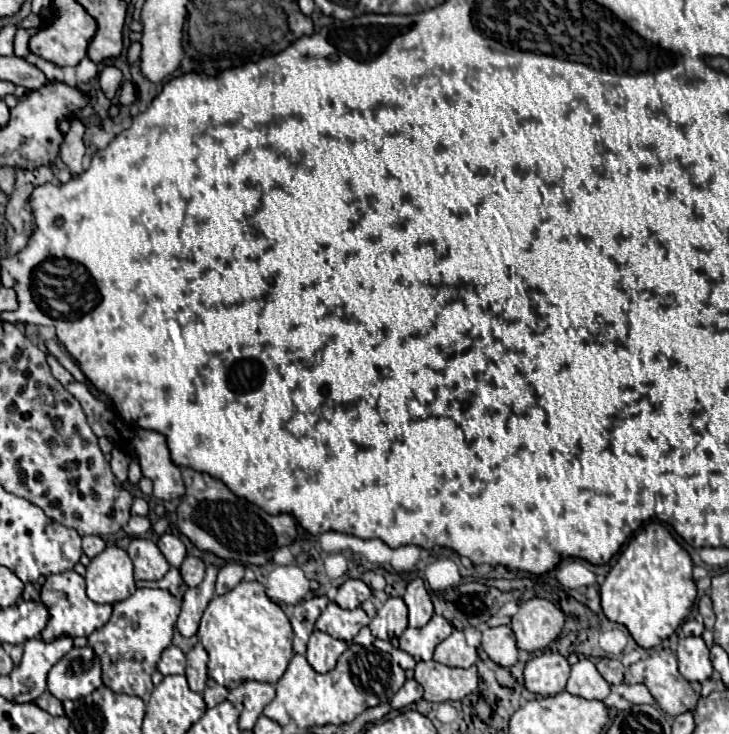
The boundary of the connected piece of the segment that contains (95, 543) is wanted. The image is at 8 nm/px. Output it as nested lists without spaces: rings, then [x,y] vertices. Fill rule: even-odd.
[[[85,535],[83,537],[83,553],[91,559],[97,553],[101,553],[105,549],[105,541],[99,535]]]

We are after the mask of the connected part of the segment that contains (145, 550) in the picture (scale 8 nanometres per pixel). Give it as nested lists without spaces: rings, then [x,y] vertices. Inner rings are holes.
[[[135,537],[129,543],[127,553],[135,565],[135,579],[159,581],[169,571],[167,559],[163,557],[163,553],[159,553],[157,543],[151,539]]]

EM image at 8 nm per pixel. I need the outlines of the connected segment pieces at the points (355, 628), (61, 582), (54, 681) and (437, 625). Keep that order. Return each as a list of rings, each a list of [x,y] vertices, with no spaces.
[[[331,601],[327,605],[327,609],[321,613],[321,617],[317,619],[317,629],[329,633],[335,639],[343,639],[347,643],[353,641],[353,637],[371,623],[369,615],[359,607],[353,611],[345,611],[339,609],[339,605],[335,601]]]
[[[75,571],[49,575],[41,589],[41,601],[49,607],[51,615],[47,627],[41,631],[41,637],[45,641],[53,641],[59,635],[71,635],[71,637],[91,635],[95,629],[101,629],[111,619],[111,609],[113,609],[113,605],[99,605],[91,601],[85,593],[85,579]]]
[[[73,647],[47,677],[47,689],[59,699],[79,699],[101,687],[101,665],[91,647]]]
[[[435,615],[425,627],[405,629],[405,633],[399,637],[399,649],[409,653],[415,661],[429,661],[433,659],[435,647],[445,641],[451,631],[453,625],[445,617]]]

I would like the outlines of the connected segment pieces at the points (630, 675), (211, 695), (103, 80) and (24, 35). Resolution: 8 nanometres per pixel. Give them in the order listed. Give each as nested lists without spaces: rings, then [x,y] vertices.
[[[663,649],[659,655],[641,659],[637,663],[633,663],[631,667],[627,667],[625,683],[631,683],[631,685],[643,683],[643,685],[647,685],[647,689],[653,695],[653,699],[659,705],[659,709],[665,715],[669,715],[669,717],[677,717],[679,713],[685,713],[687,709],[695,711],[695,705],[697,705],[697,701],[701,697],[701,683],[687,681],[679,673],[679,669],[677,669],[677,655],[671,649]]]
[[[209,679],[207,681],[207,687],[205,687],[205,691],[203,691],[203,697],[205,697],[205,703],[209,705],[209,707],[215,707],[215,705],[219,705],[221,701],[225,701],[227,699],[227,689],[225,687],[221,687],[221,685],[217,685],[213,679]]]
[[[105,67],[99,73],[99,83],[101,83],[101,89],[107,99],[115,99],[117,91],[121,89],[121,81],[123,81],[123,75],[117,67]]]
[[[18,28],[14,38],[14,54],[18,57],[26,57],[29,53],[28,42],[30,38],[39,31],[38,28]]]

